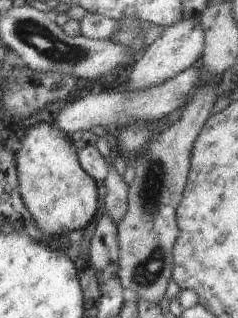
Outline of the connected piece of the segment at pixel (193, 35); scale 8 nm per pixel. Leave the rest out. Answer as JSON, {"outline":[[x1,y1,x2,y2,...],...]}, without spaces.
{"outline":[[187,18,172,26,165,26,162,36,150,46,145,47,137,59,127,81,125,91,129,94,143,89,152,88,177,77,182,71,197,65,201,61,204,50,204,31,198,27,199,19]]}

